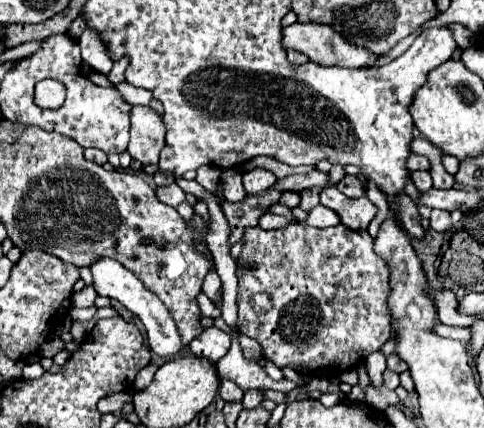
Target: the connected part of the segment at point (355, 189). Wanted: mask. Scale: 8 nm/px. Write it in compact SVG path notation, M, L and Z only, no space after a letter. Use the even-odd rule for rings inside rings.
M345 176L345 178L337 184L337 188L339 188L345 196L349 196L349 198L359 198L359 196L365 194L365 192L363 192L363 186L361 186L361 182L359 182L357 176Z

